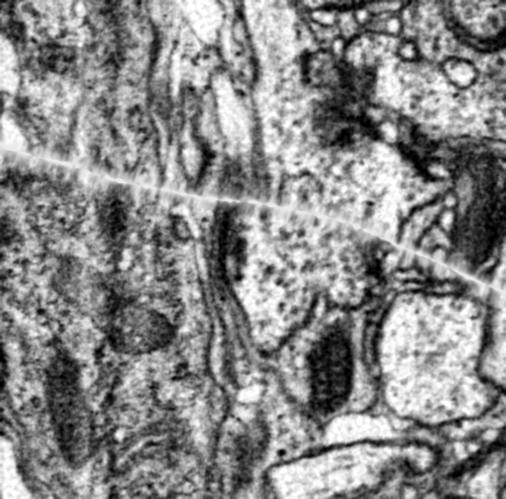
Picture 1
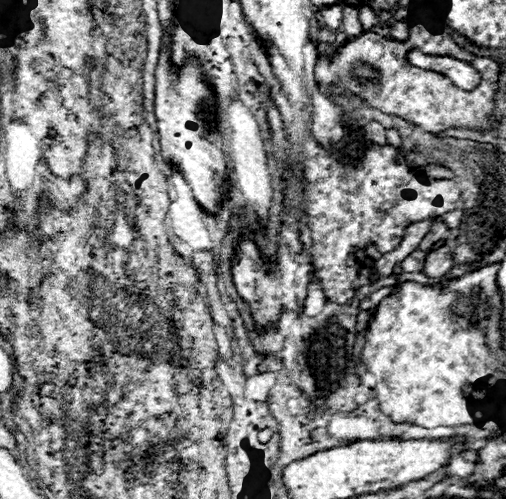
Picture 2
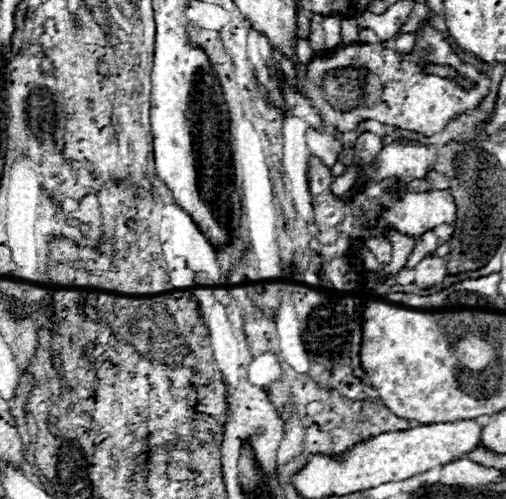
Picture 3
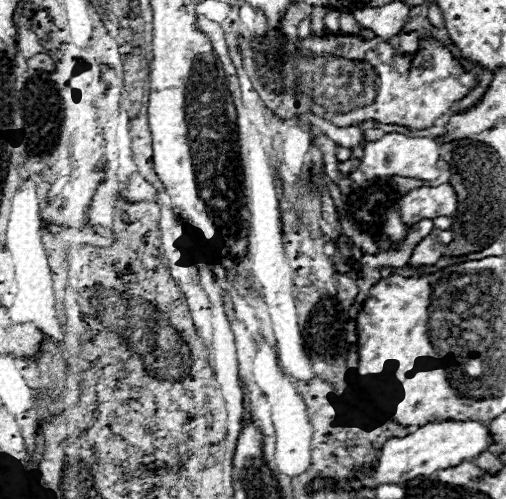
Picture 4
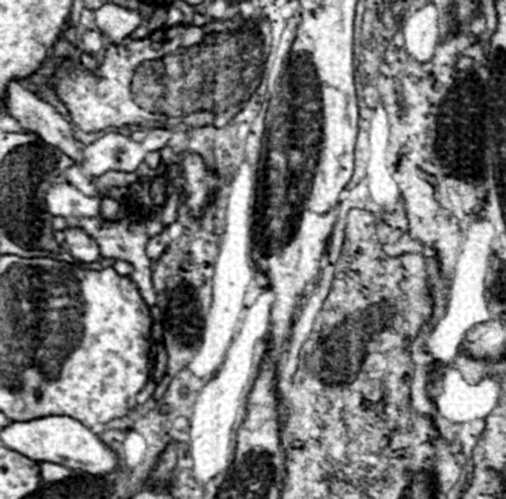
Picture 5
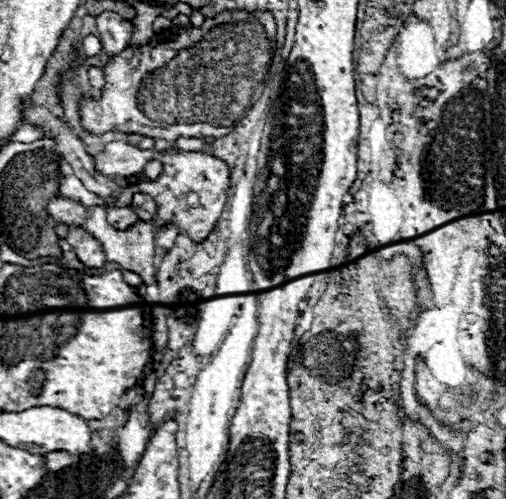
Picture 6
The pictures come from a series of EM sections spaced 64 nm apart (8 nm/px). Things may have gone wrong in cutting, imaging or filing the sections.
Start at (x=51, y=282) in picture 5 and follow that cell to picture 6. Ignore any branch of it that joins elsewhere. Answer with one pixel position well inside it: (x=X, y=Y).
(x=49, y=324)

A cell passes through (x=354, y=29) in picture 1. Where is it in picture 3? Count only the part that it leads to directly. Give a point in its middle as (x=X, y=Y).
(x=350, y=32)

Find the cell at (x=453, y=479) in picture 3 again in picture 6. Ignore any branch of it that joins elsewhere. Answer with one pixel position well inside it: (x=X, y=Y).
(x=56, y=461)

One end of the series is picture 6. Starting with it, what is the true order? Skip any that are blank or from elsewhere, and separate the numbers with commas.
6, 5, 4, 3, 2, 1

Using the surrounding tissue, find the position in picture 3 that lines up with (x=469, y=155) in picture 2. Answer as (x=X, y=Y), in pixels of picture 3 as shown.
(x=463, y=162)

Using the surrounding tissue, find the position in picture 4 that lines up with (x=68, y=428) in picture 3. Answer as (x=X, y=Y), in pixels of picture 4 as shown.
(x=68, y=434)

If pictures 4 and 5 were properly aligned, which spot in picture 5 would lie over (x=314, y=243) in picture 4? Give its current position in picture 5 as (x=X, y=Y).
(x=191, y=243)

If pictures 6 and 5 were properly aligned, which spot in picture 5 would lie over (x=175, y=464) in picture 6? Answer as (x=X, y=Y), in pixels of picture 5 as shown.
(x=177, y=475)

